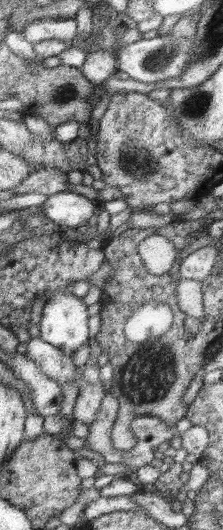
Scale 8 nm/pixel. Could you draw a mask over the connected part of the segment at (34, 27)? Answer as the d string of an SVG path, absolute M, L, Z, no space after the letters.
M41 19L34 20L22 29L26 41L35 44L41 41L57 39L71 45L77 35L78 26L76 19Z

